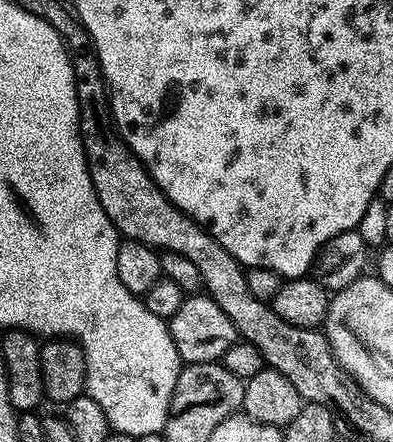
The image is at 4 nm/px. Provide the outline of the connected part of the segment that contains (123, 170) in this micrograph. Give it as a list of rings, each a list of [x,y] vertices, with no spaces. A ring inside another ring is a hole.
[[[76,54],[73,59],[73,73],[79,98],[79,136],[83,139],[89,177],[93,181],[93,189],[97,189],[97,201],[101,201],[101,209],[105,209],[109,221],[113,221],[120,236],[123,239],[137,239],[140,243],[154,247],[160,252],[172,251],[193,261],[193,265],[197,265],[197,269],[201,273],[202,290],[214,303],[221,305],[221,313],[225,313],[225,317],[229,317],[229,321],[233,321],[233,325],[239,330],[242,342],[257,345],[264,364],[270,370],[289,377],[293,389],[297,389],[297,393],[302,399],[310,401],[312,397],[319,397],[317,391],[321,389],[321,375],[325,375],[325,363],[332,355],[331,349],[327,345],[326,335],[319,329],[289,325],[289,321],[281,321],[281,317],[277,317],[277,313],[270,305],[257,301],[257,297],[253,297],[253,293],[249,293],[243,264],[238,263],[231,256],[229,249],[225,249],[225,245],[221,245],[208,231],[204,231],[200,223],[195,223],[184,211],[177,209],[177,205],[173,205],[173,201],[169,201],[165,192],[155,185],[151,174],[143,168],[142,161],[133,154],[130,145],[119,136],[118,131],[112,126],[109,99],[105,94],[105,80],[99,70],[99,60],[95,58],[94,54]]]

